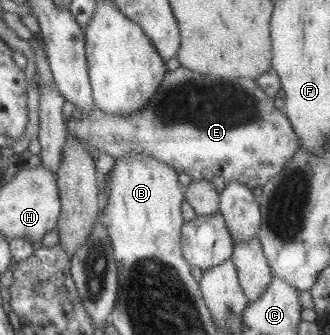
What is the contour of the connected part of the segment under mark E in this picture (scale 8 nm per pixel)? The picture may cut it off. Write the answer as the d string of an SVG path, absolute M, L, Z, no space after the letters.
M181 65L173 71L165 71L163 80L148 105L135 111L132 116L115 116L93 108L79 120L67 121L67 136L77 138L85 148L105 151L114 160L123 154L145 154L155 158L178 174L187 174L190 181L210 181L213 176L223 177L224 183L239 181L250 189L262 187L271 177L282 170L298 150L298 139L286 116L273 105L254 82L239 77L222 79L213 75L195 73Z

